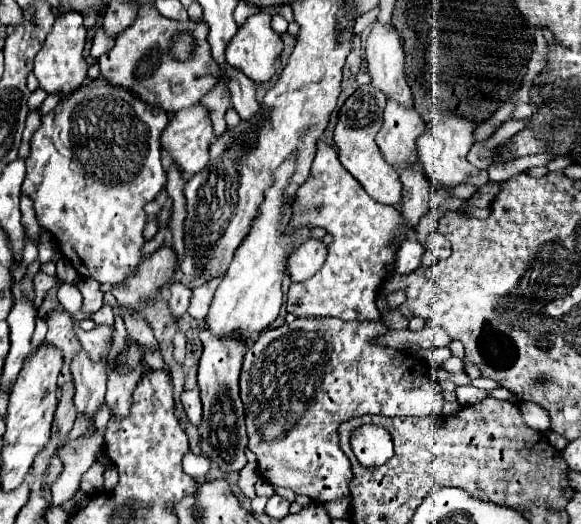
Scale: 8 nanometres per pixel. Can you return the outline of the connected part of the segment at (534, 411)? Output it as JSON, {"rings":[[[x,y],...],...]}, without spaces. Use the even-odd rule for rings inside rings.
{"rings":[[[524,402],[524,404],[520,404],[520,410],[522,410],[524,424],[528,424],[528,428],[532,428],[536,432],[550,430],[550,414],[544,412],[542,406],[538,406],[534,402]]]}

